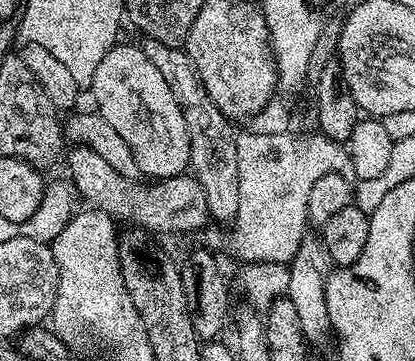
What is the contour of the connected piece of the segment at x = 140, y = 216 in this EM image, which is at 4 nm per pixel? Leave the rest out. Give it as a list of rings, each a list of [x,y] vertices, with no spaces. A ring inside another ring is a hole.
[[[72,146],[66,152],[67,171],[75,188],[92,208],[109,213],[111,218],[124,224],[143,228],[150,233],[167,235],[170,231],[202,232],[208,226],[207,198],[205,189],[199,184],[194,174],[184,173],[171,179],[160,179],[155,182],[139,183],[127,179],[105,157],[98,156],[88,147]],[[71,151],[71,152],[70,152]],[[150,185],[152,187],[150,187]]]

